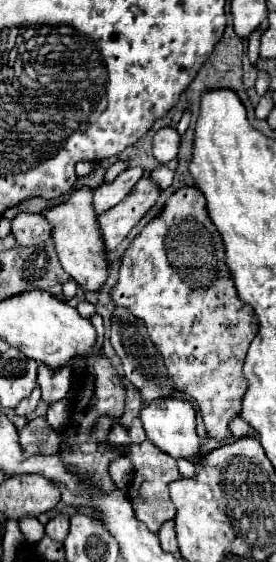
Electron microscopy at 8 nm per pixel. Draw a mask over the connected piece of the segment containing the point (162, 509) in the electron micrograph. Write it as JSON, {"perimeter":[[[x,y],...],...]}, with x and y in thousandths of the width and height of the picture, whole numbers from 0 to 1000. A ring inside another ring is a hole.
{"perimeter":[[[395,785],[409,795],[446,799],[446,806],[475,817],[482,835],[489,835],[489,852],[482,852],[482,906],[489,906],[489,920],[533,934],[540,945],[569,948],[583,931],[598,923],[627,923],[634,920],[634,899],[612,888],[612,874],[605,863],[634,852],[656,849],[656,842],[641,838],[634,817],[620,810],[598,810],[576,795],[562,795],[547,785],[518,785],[511,792],[460,792],[460,788],[409,788]]]}

